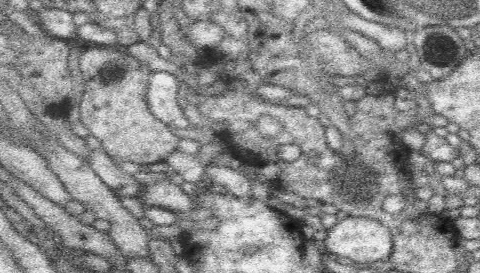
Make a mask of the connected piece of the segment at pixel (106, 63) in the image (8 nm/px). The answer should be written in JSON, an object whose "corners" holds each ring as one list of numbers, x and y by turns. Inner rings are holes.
{"corners":[[117,43,113,46,90,44,79,57,79,68,85,81,84,91,79,95,78,100,82,127,88,128,89,135,93,135,100,141,102,149,110,157,120,157,124,162,131,161,138,165,162,162,177,149,178,142,181,140,173,133,174,129,159,121,148,107,146,90,153,72,149,64,150,59,141,62]]}

